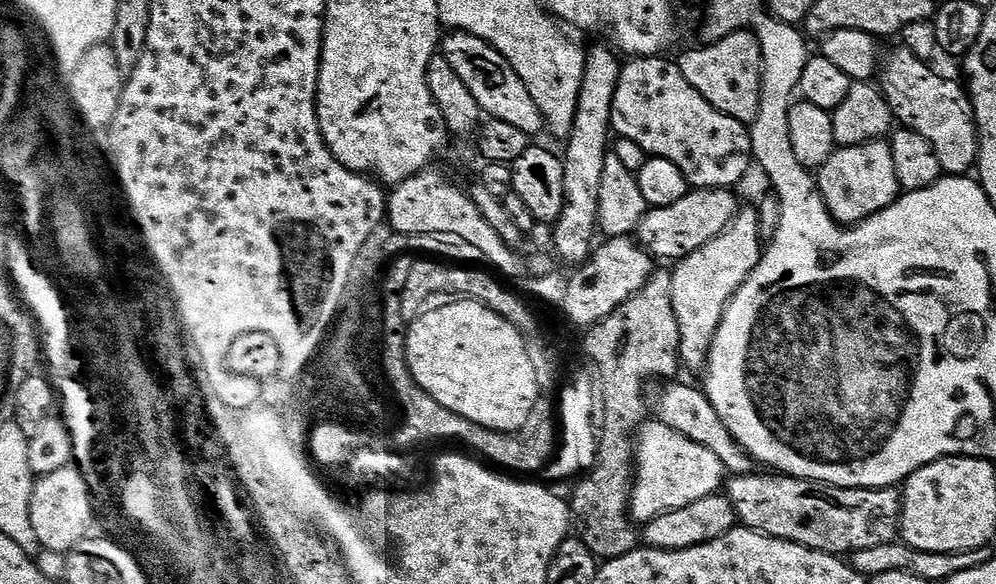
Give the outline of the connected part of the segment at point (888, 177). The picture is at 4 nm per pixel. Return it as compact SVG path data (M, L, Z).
M887 139L875 140L862 146L837 147L836 153L818 170L818 183L826 210L836 219L837 224L845 226L858 225L863 220L870 219L874 214L886 210L902 192L898 182L898 173L894 171L892 146Z

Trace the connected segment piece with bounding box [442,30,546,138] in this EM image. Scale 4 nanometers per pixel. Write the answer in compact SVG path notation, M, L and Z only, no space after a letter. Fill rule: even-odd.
M449 31L442 40L442 55L462 83L474 94L474 102L478 102L481 113L485 117L502 122L510 122L510 126L525 132L529 138L536 138L541 131L545 131L544 116L538 110L534 98L530 98L530 90L526 90L526 82L518 78L516 71L482 38L469 32Z

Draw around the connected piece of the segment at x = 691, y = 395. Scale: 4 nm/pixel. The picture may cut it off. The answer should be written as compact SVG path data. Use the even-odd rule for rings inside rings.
M676 382L665 383L668 385L661 390L660 397L654 400L655 419L678 430L678 434L690 438L690 442L698 442L698 446L706 446L706 450L710 450L718 457L718 462L722 462L725 473L729 477L753 475L754 461L752 457L734 438L734 434L730 434L730 430L726 430L722 418L718 418L718 410L714 410L708 395L699 387L691 388L688 384L672 383Z

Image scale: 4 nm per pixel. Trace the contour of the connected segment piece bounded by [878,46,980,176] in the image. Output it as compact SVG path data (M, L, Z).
M896 46L889 56L887 53L883 57L878 87L890 106L895 123L914 134L922 134L922 138L934 146L941 173L962 176L975 169L978 158L980 134L976 130L976 111L972 109L972 97L965 85L939 76L932 67L931 63L914 58L910 50Z

